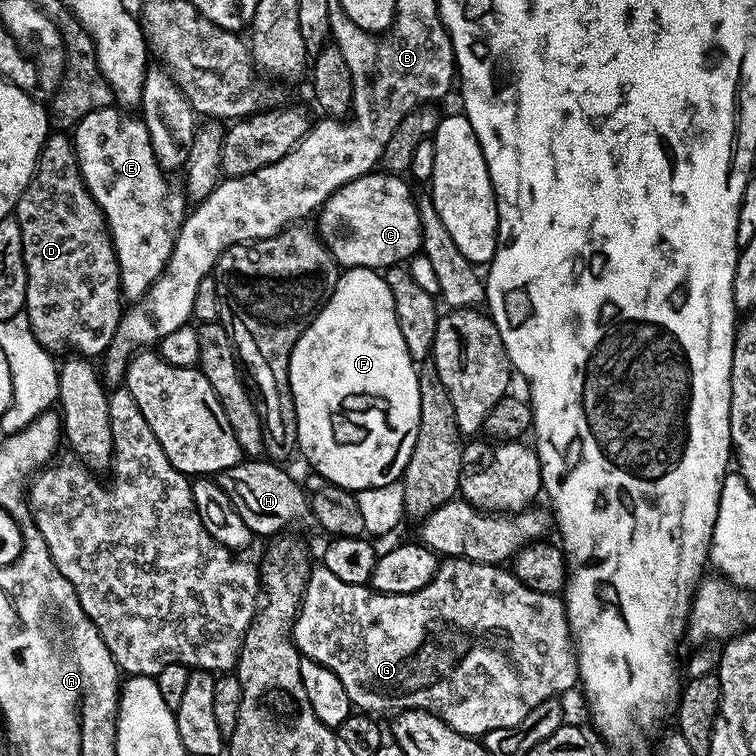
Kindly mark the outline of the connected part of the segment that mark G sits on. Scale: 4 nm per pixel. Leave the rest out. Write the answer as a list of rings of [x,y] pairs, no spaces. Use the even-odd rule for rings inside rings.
[[[448,558],[437,567],[436,577],[430,581],[422,590],[411,592],[410,594],[398,594],[397,596],[388,596],[384,592],[373,592],[371,587],[362,584],[347,584],[342,582],[342,578],[334,578],[334,574],[330,574],[330,570],[326,570],[323,564],[316,565],[316,568],[307,573],[304,585],[304,593],[301,598],[299,609],[296,613],[295,623],[291,627],[292,641],[300,652],[301,657],[306,660],[318,662],[322,667],[328,669],[338,676],[338,682],[342,684],[347,698],[351,700],[353,707],[359,711],[370,714],[370,706],[378,704],[374,700],[382,700],[386,698],[388,702],[396,700],[404,700],[412,694],[418,694],[422,690],[430,688],[430,682],[434,680],[436,688],[438,688],[438,678],[442,678],[446,672],[450,670],[458,670],[460,664],[474,652],[488,652],[498,656],[502,662],[506,662],[506,666],[490,666],[490,672],[494,676],[500,676],[502,680],[508,676],[504,676],[504,672],[514,672],[516,676],[520,676],[522,680],[526,680],[524,684],[528,684],[530,692],[526,692],[524,700],[526,706],[538,706],[540,703],[559,697],[561,693],[568,689],[575,689],[578,684],[578,665],[576,663],[576,653],[574,651],[574,637],[571,628],[568,627],[568,613],[564,610],[564,601],[559,595],[551,592],[539,592],[538,590],[529,590],[522,582],[518,582],[518,578],[513,576],[507,567],[497,566],[495,564],[479,564],[473,560],[462,560],[459,558]]]

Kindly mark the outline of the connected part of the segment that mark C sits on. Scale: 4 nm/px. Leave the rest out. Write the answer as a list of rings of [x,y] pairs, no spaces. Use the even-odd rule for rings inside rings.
[[[373,170],[354,178],[329,197],[319,216],[318,235],[337,265],[345,269],[383,270],[397,262],[408,262],[422,248],[420,211],[407,182],[396,174]]]

